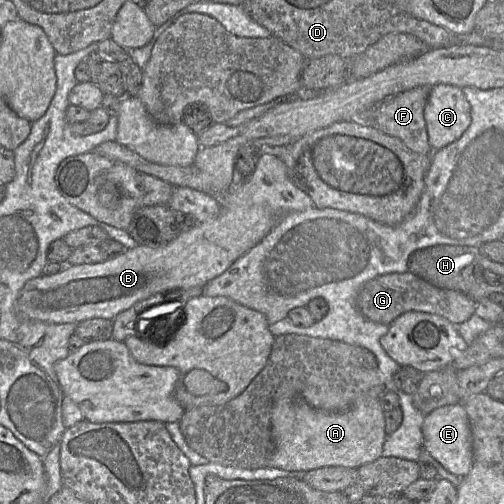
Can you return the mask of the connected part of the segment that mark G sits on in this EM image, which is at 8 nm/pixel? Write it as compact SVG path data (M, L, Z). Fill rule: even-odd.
M406 272L381 275L364 283L357 293L356 307L366 319L385 325L411 311L437 315L453 324L460 324L475 313L476 302L461 292L437 288Z

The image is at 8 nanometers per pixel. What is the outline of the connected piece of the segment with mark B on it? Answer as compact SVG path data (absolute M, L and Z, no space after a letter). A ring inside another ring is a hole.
M268 149L262 150L254 171L240 185L231 187L222 195L214 196L219 198L221 206L218 216L180 232L176 238L165 245L157 247L136 245L134 248L125 249L116 258L107 259L101 263L68 265L57 274L41 275L27 281L15 304L18 315L26 320L54 324L77 324L92 318L112 320L120 312L152 295L179 289L204 287L258 244L285 214L313 207L312 199L289 179L283 161L269 153Z

